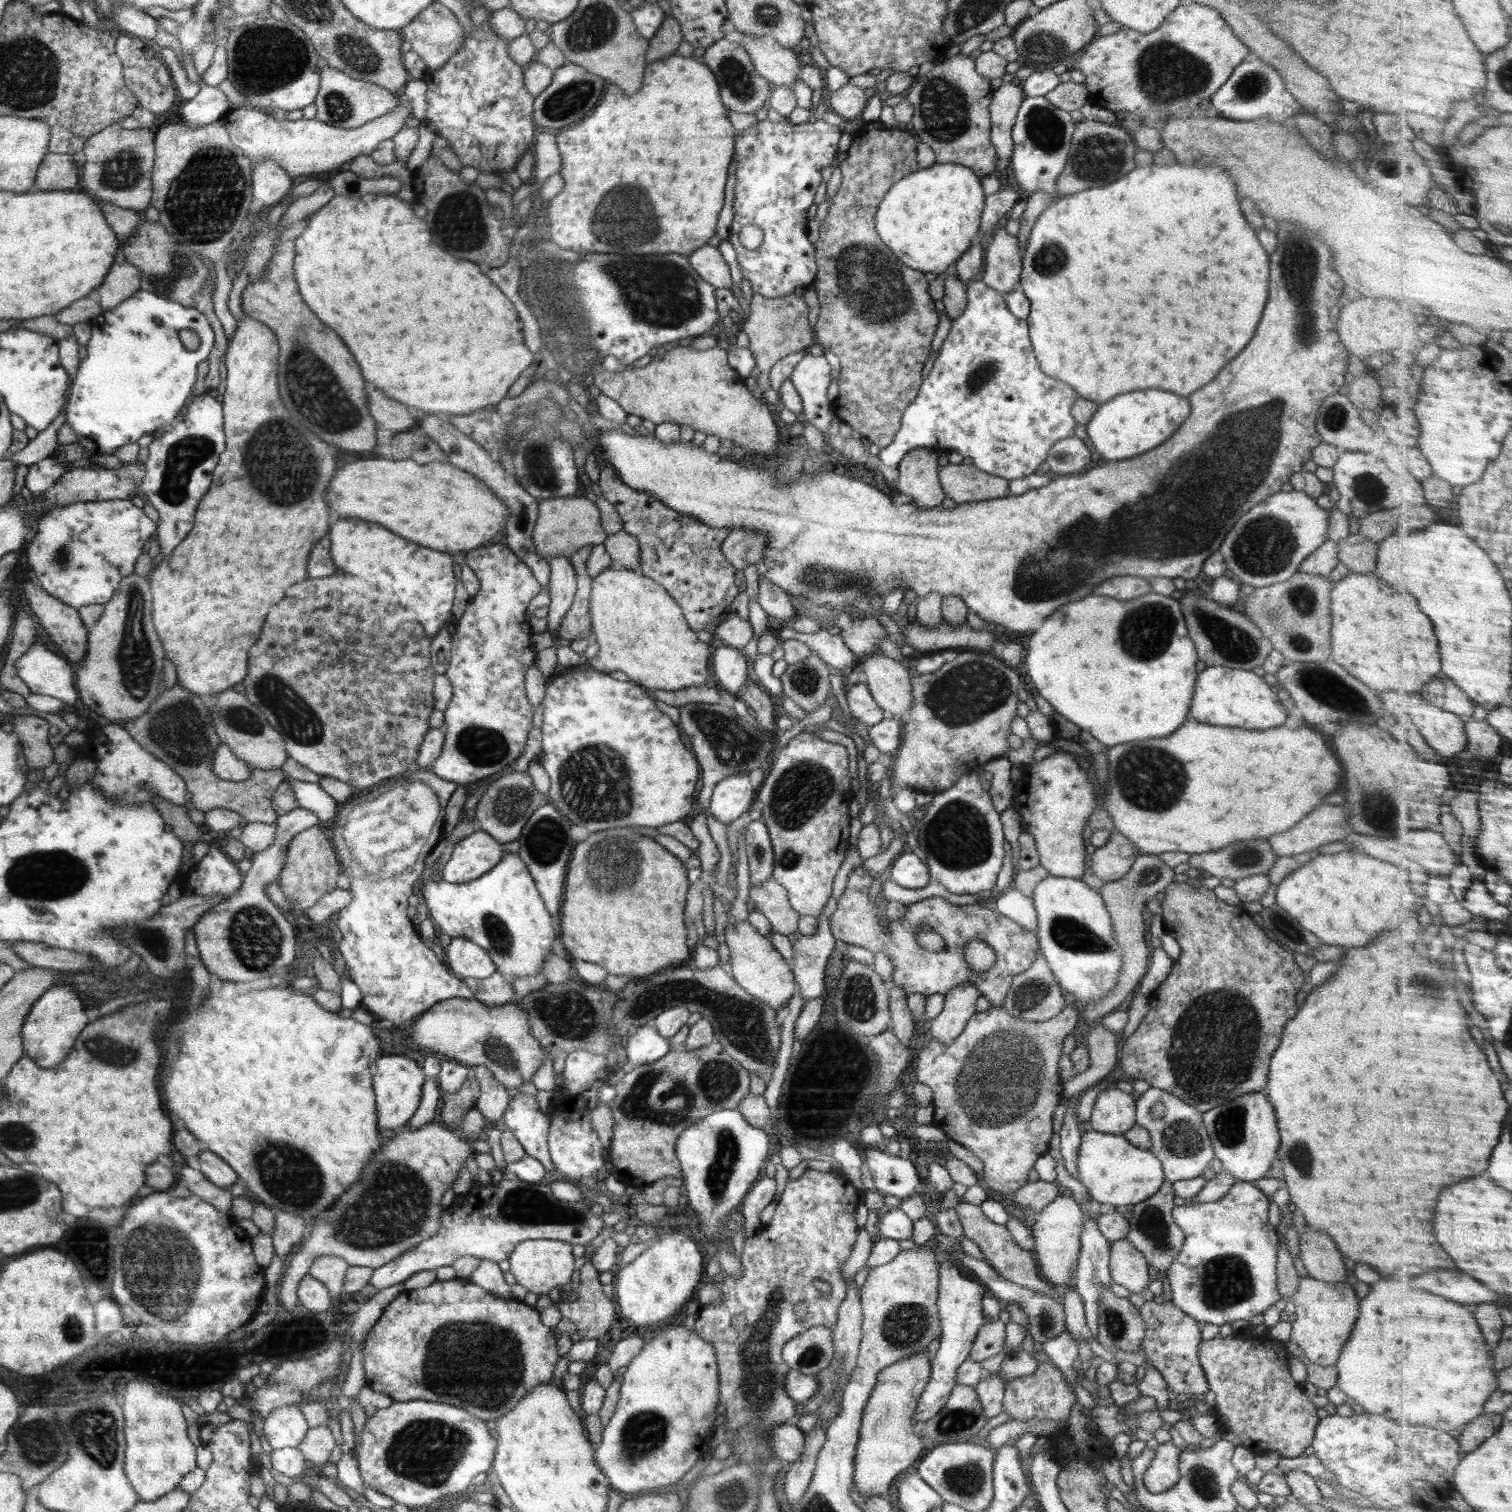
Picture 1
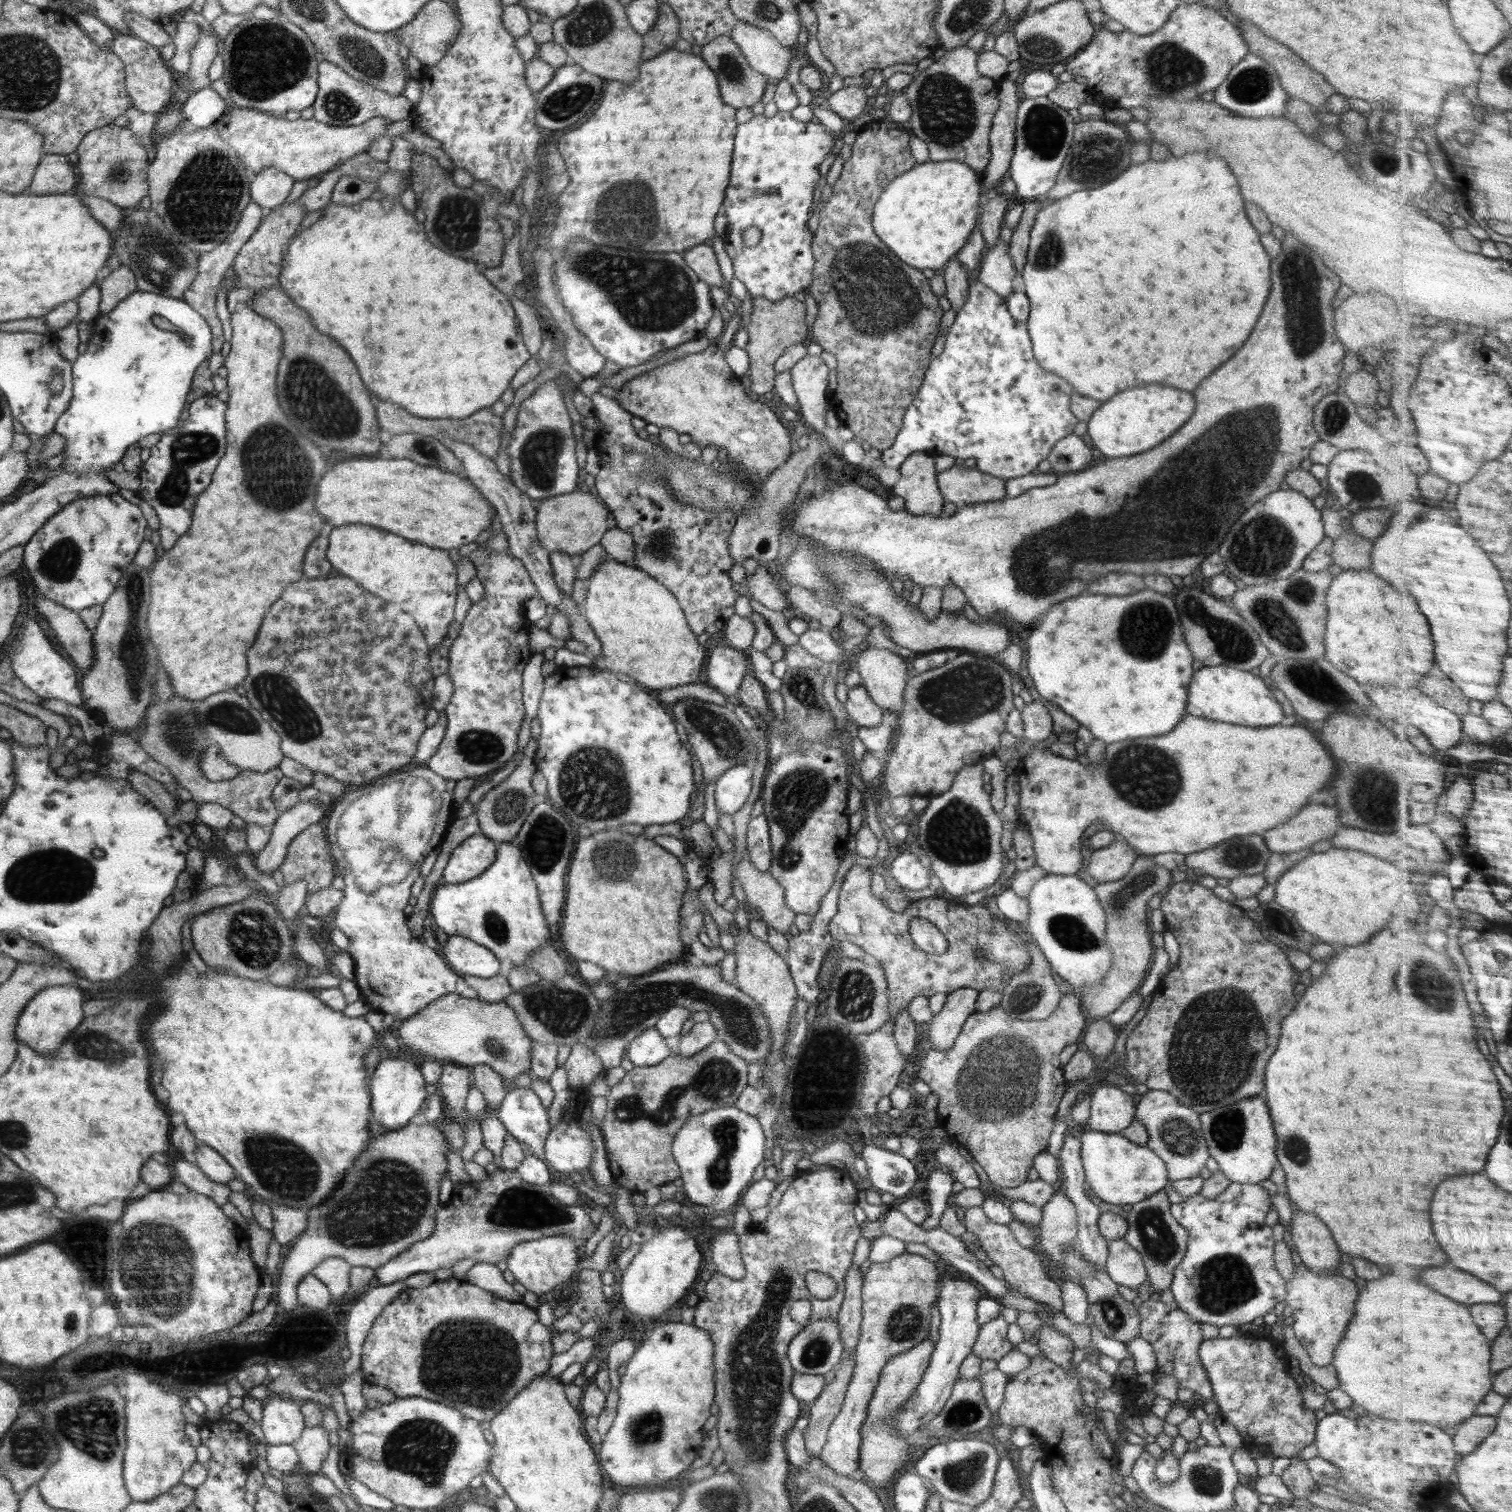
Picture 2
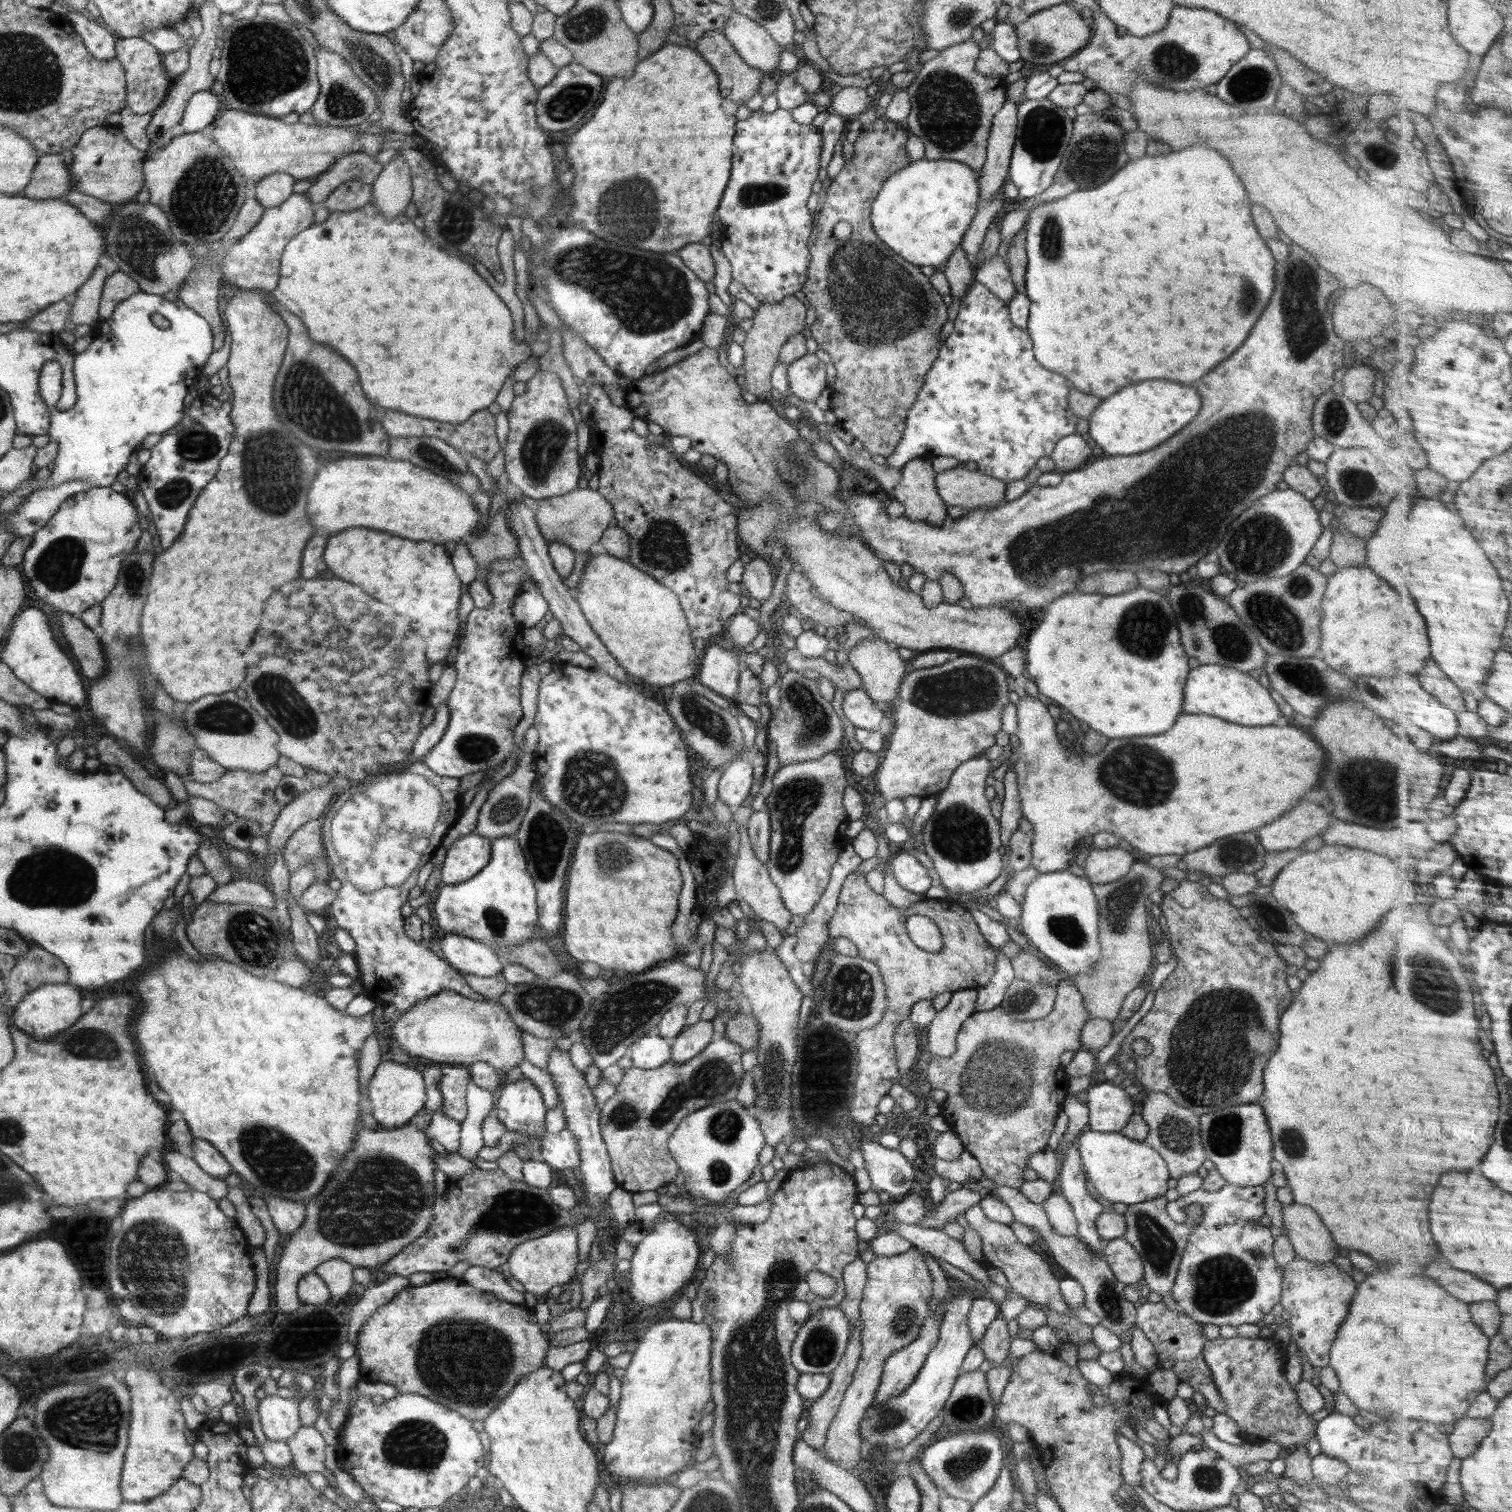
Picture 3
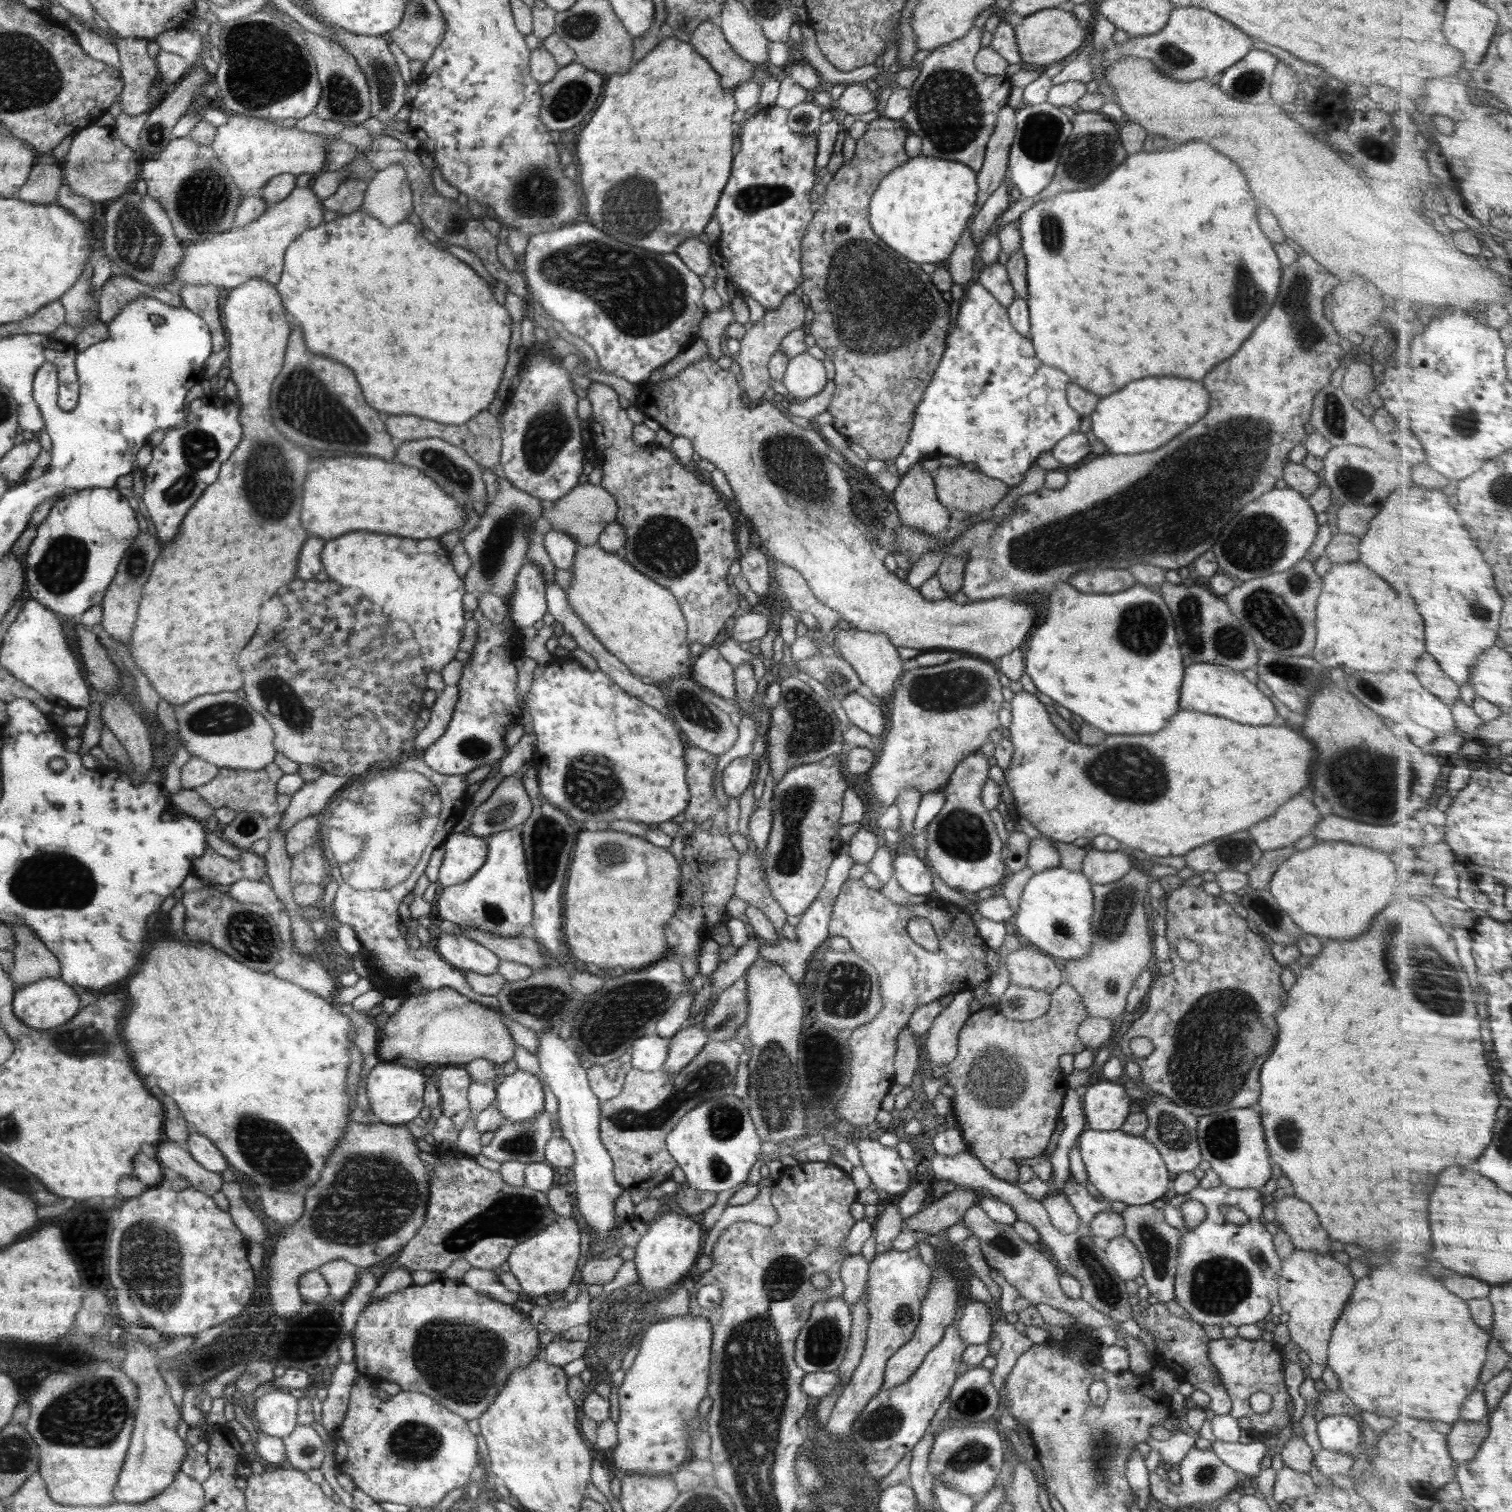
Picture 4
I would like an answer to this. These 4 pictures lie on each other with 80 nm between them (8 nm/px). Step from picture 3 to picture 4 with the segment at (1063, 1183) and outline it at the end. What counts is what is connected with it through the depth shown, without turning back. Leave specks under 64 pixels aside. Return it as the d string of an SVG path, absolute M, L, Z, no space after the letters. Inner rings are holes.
M1072 1173L1065 1180L1065 1184L1061 1190L1070 1200L1074 1211L1078 1213L1081 1223L1089 1228L1091 1220L1097 1213L1107 1211L1103 1202L1098 1202L1095 1197L1090 1195L1086 1190L1086 1187L1076 1182Z

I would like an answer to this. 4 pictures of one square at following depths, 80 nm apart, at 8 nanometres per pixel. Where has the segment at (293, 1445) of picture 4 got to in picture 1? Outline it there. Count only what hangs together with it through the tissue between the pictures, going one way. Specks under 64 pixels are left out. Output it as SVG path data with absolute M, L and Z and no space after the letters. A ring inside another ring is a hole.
M323 1425L309 1428L298 1449L304 1455L304 1460L308 1462L311 1473L318 1473L331 1457L330 1454L335 1446L335 1439L331 1430Z

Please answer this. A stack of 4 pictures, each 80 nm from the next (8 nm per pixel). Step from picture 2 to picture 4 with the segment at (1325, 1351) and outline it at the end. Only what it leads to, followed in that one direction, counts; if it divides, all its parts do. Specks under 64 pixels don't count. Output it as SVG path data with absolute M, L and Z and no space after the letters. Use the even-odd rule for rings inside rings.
M1296 1248L1282 1261L1279 1303L1283 1312L1289 1316L1285 1324L1288 1326L1290 1338L1300 1346L1308 1363L1327 1364L1327 1350L1334 1323L1342 1314L1356 1281L1349 1267L1336 1261L1332 1252Z

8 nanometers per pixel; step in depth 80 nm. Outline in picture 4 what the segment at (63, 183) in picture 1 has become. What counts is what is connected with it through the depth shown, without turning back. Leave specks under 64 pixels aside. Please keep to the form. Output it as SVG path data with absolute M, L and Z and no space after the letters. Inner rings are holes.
M51 153L49 156L38 158L38 162L33 165L27 181L20 187L17 198L31 203L54 203L57 199L58 189L64 183L61 163Z

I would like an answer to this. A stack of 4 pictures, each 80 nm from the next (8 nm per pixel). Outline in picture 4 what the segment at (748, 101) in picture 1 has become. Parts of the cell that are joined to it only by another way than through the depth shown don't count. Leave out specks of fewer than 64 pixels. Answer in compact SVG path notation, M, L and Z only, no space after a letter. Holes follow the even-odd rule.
M704 21L696 27L696 30L692 31L690 36L690 44L695 50L700 53L710 66L720 75L721 86L724 89L728 89L730 92L734 92L734 89L747 78L753 78L754 65L747 60L744 60L736 51L730 46L730 43L725 39L721 28L718 23L712 23L711 21Z

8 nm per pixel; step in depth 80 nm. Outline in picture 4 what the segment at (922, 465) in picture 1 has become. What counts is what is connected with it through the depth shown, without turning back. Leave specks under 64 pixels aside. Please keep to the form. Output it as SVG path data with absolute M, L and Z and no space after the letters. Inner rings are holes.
M920 463L912 466L912 470L908 470L908 474L902 476L893 493L889 497L896 505L900 522L903 525L921 530L934 538L939 538L948 530L946 526L950 520L951 510L938 502L933 474L926 472Z

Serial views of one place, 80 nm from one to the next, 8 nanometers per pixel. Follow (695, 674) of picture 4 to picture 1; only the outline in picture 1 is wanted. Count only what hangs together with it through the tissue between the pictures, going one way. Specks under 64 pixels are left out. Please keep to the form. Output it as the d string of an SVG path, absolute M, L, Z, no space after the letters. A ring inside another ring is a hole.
M728 645L712 649L711 668L712 684L736 696L751 679L750 664L742 651Z

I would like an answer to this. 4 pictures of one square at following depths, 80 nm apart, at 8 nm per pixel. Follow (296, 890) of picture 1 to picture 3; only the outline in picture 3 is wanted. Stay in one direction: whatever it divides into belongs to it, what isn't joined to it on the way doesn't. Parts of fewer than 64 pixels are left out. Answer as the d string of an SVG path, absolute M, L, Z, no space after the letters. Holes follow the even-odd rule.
M321 819L310 820L303 824L294 831L282 850L290 873L296 872L299 866L311 862L318 883L328 882L332 878L331 868L322 846L321 824Z

